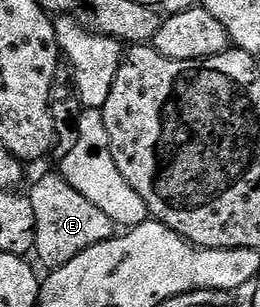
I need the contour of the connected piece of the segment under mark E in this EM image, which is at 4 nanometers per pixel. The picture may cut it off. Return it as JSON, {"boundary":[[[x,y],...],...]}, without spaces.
{"boundary":[[[58,172],[40,177],[32,190],[29,189],[28,195],[34,209],[34,252],[48,270],[61,267],[86,248],[115,237],[116,225],[110,216],[99,211],[76,188],[70,187],[69,182]]]}

